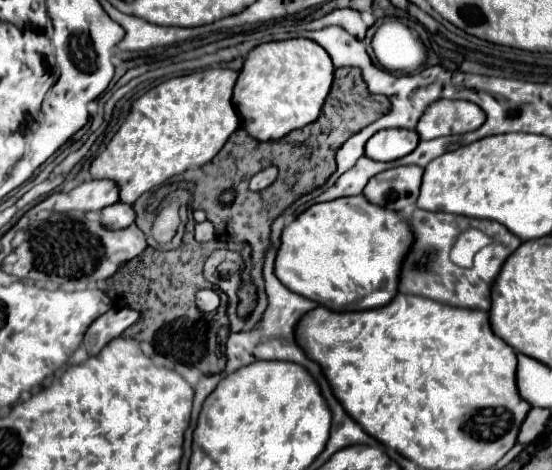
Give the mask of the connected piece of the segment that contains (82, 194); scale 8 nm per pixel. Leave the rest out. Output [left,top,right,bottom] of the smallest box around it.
[44,181,118,211]

